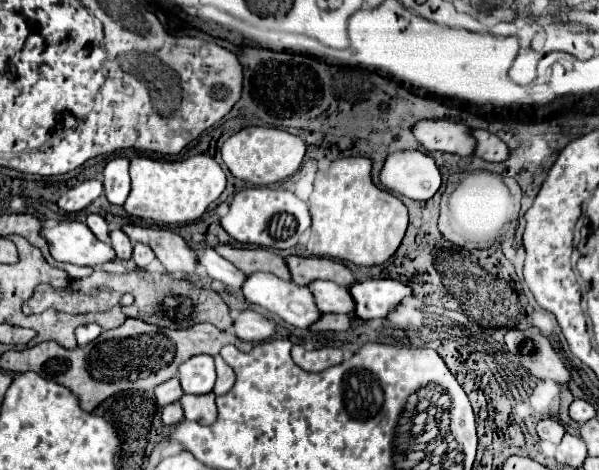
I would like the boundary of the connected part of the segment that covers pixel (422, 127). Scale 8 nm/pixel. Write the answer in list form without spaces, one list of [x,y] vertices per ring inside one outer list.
[[[417,120],[411,126],[413,136],[431,152],[451,152],[459,156],[471,156],[475,140],[469,136],[469,128],[461,122],[449,120]]]

